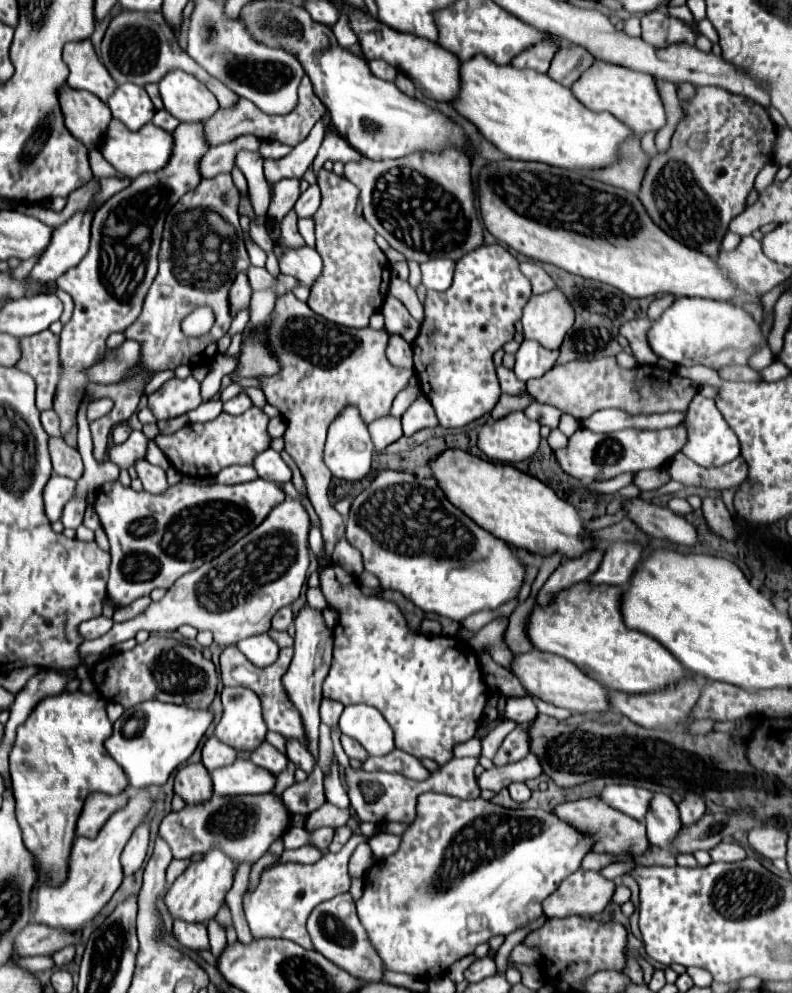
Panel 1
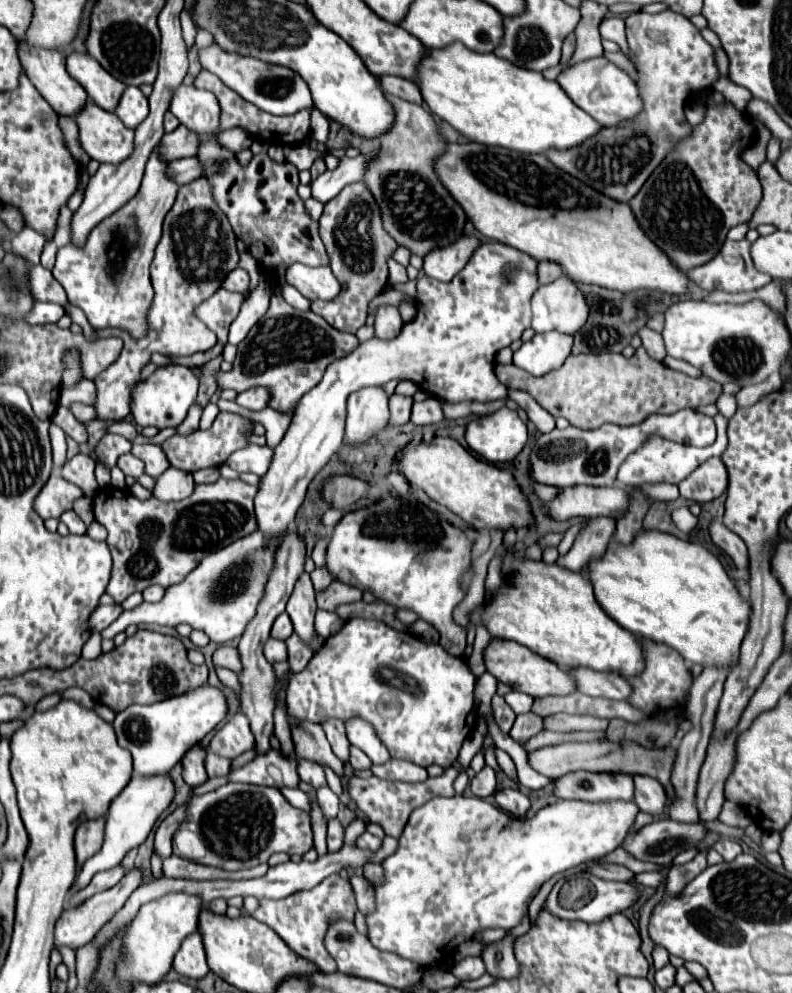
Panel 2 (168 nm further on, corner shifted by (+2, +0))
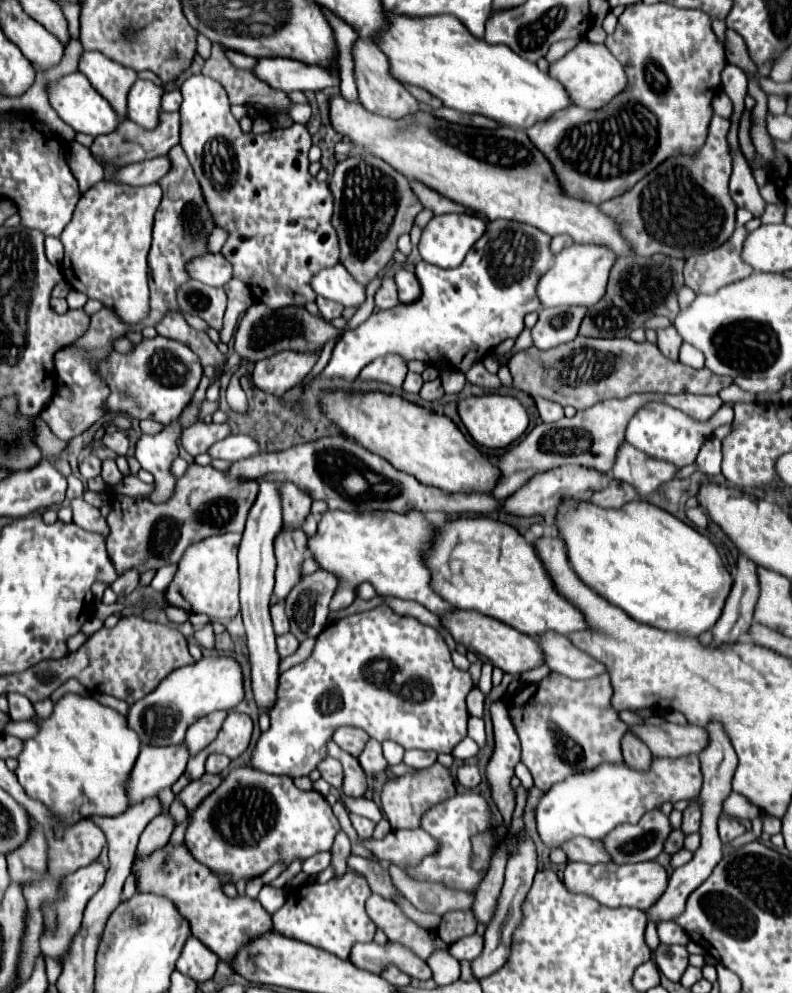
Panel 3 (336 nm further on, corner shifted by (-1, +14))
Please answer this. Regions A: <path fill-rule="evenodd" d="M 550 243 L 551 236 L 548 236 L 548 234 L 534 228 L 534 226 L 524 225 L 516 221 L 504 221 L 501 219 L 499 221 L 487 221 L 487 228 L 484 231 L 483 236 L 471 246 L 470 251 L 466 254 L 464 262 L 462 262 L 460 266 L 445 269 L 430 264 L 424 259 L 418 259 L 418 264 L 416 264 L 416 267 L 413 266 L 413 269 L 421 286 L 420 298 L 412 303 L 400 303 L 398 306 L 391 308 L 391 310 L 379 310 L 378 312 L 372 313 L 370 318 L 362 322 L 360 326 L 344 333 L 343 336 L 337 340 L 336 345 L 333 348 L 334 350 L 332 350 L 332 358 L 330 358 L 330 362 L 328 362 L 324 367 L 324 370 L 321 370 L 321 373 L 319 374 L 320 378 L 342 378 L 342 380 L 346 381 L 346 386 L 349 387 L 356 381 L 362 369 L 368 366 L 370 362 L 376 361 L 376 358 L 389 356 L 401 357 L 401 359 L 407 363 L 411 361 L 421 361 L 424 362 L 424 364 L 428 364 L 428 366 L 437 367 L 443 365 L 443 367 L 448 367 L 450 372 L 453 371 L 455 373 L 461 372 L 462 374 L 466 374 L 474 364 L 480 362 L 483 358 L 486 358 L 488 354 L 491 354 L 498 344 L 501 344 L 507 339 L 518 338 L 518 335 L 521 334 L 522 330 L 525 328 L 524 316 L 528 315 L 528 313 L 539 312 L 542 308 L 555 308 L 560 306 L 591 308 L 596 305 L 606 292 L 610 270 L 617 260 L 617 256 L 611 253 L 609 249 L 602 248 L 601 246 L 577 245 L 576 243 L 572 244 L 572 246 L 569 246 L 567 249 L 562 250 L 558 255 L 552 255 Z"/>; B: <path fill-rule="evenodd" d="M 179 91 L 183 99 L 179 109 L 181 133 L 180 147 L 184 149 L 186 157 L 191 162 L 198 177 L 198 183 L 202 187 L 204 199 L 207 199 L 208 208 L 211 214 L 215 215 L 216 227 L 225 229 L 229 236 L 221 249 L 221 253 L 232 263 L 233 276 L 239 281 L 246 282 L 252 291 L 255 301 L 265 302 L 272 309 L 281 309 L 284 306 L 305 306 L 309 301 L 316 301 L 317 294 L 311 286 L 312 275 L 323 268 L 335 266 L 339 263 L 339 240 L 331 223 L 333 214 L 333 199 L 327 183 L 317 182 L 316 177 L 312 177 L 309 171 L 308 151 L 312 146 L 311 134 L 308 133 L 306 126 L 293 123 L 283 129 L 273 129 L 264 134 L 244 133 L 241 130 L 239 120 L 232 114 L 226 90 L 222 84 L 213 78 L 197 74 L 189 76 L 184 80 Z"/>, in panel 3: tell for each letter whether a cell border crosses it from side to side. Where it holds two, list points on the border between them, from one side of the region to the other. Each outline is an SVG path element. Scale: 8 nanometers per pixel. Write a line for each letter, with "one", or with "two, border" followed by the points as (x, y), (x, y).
A: two, border (555, 255), (551, 265), (536, 284), (536, 296), (542, 307)
B: one

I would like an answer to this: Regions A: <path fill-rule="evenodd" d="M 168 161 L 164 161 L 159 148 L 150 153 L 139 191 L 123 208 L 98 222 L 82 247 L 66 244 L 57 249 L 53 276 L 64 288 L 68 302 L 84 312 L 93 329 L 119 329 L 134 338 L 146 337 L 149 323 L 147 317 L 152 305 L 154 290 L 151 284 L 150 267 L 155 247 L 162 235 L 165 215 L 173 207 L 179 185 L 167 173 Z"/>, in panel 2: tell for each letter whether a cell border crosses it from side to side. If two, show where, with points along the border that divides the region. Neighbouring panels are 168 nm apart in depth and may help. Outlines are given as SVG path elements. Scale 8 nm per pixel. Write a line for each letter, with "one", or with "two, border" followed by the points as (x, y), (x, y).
A: one

